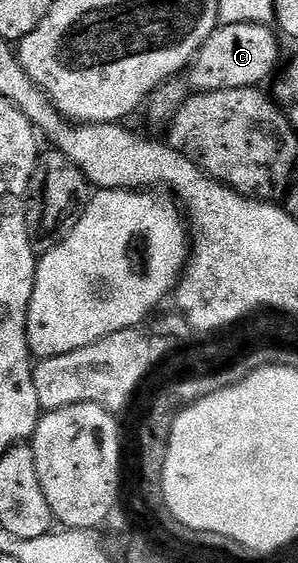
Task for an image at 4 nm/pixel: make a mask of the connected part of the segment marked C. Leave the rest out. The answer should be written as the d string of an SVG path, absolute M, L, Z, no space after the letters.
M221 24L207 36L199 52L189 61L181 73L162 82L149 95L143 106L144 113L149 113L153 122L168 123L173 113L184 104L191 94L202 94L212 90L227 88L260 87L269 77L274 77L273 69L281 58L281 46L277 43L278 35L269 26L259 24Z

